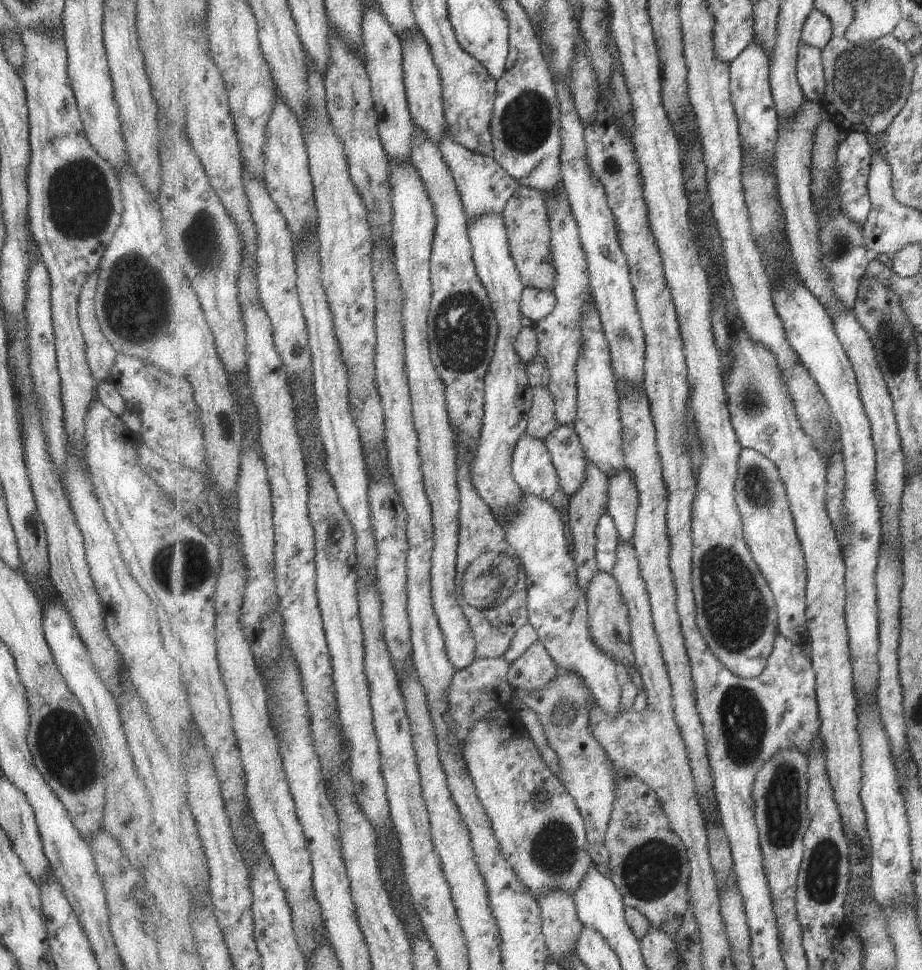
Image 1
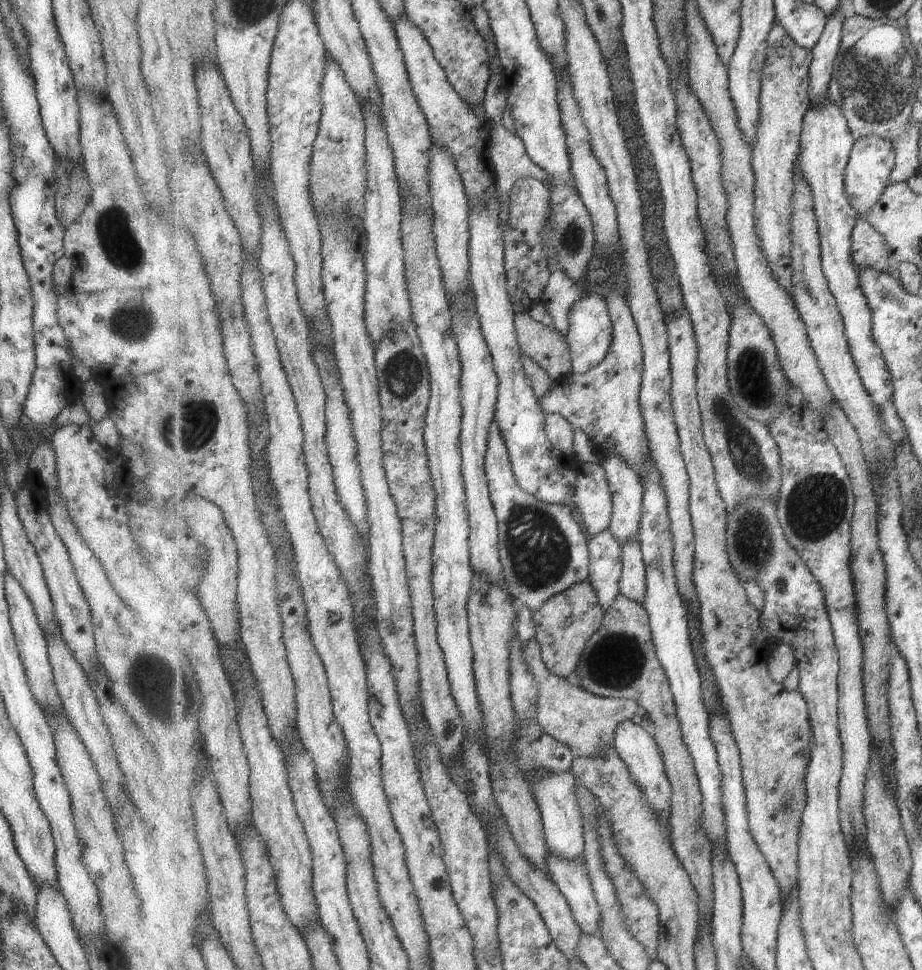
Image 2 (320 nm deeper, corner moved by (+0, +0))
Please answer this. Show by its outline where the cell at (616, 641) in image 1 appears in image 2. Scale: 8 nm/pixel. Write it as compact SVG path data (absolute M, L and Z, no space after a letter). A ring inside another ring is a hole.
M620 594L618 599L611 605L611 608L605 610L605 618L602 627L590 638L586 644L586 650L583 651L580 665L577 667L577 675L580 679L580 686L600 697L609 697L611 699L633 699L641 705L642 712L647 713L650 720L655 724L654 739L662 750L662 757L666 764L666 773L673 785L672 798L672 847L675 854L679 857L681 864L690 873L691 880L698 892L700 906L700 928L708 927L711 923L712 910L714 907L714 868L712 863L712 842L704 829L704 794L698 772L687 748L682 733L682 724L678 719L678 706L676 705L674 694L670 687L670 678L658 657L658 650L654 643L652 628L650 627L650 616L646 608L638 602Z

